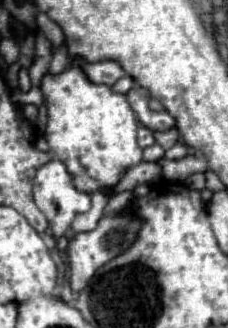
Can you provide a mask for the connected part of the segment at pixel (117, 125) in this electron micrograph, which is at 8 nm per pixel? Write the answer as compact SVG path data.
M74 58L70 66L60 74L44 74L40 90L46 100L48 108L48 126L46 126L46 142L50 144L50 150L70 166L70 174L74 174L74 182L78 182L80 190L86 190L88 194L114 186L118 178L132 166L142 162L142 148L136 142L136 130L138 120L132 112L128 100L124 94L114 92L106 84L94 84L88 80L86 72L82 70L82 60Z

